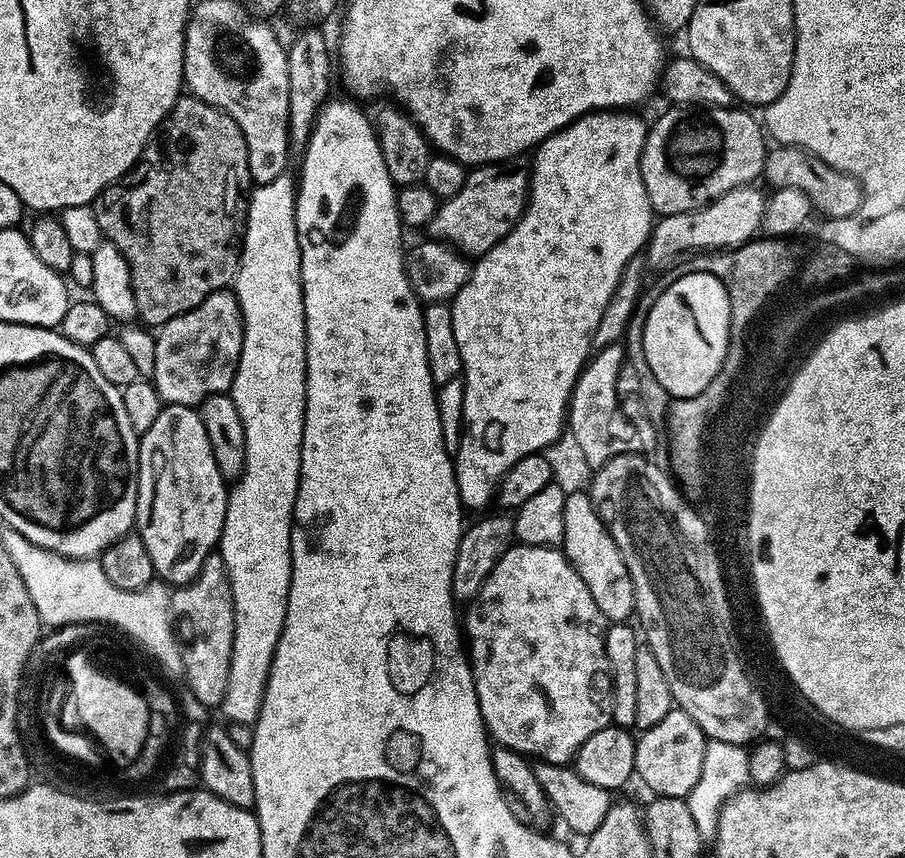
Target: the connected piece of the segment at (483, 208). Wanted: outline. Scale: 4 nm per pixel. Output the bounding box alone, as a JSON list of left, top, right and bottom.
[426,159,532,258]

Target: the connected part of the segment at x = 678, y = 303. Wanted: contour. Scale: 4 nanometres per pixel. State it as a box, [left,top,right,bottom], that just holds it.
[642,273,731,400]

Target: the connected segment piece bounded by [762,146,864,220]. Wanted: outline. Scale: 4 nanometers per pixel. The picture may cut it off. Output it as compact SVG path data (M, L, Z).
M773 147L767 158L764 159L762 176L765 181L768 179L772 183L773 189L802 190L810 198L813 209L819 215L821 212L821 217L829 220L852 216L860 209L860 204L864 200L864 190L861 188L859 180L855 180L850 174L839 172L837 168L822 162L811 152L804 151L803 148Z

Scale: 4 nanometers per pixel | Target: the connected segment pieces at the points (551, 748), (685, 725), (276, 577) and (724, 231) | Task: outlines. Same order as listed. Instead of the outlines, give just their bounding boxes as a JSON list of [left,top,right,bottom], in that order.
[[462,543,612,765],[635,706,706,797],[218,174,306,726],[647,186,765,269]]

